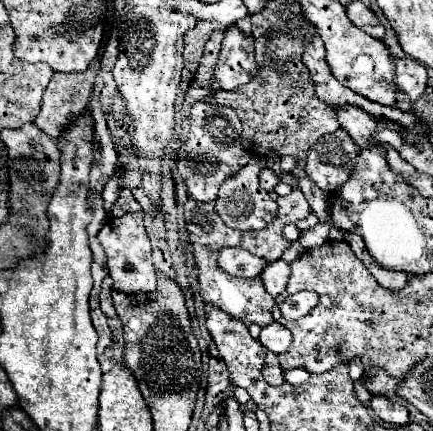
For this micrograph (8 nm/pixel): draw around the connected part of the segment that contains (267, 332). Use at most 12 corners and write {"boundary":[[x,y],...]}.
{"boundary":[[262,327],[258,341],[272,353],[284,353],[292,335],[286,327]]}

